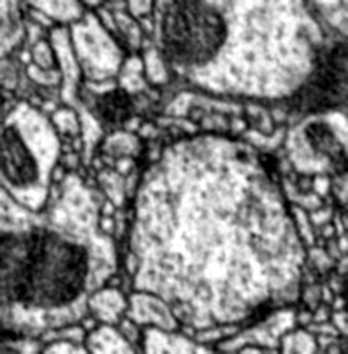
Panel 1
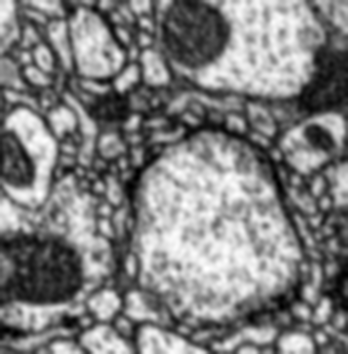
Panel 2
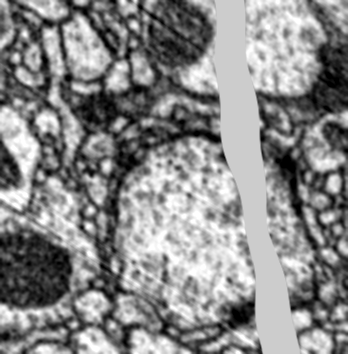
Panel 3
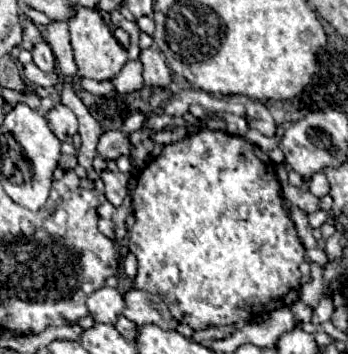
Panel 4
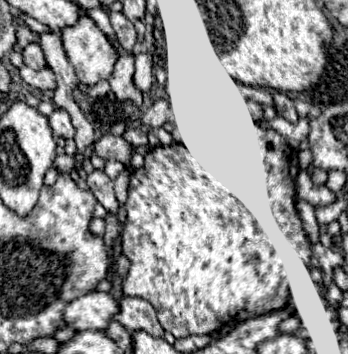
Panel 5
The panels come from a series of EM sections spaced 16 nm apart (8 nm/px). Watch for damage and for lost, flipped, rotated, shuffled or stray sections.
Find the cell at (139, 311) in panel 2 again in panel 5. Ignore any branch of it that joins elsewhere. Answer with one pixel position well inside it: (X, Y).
(136, 314)

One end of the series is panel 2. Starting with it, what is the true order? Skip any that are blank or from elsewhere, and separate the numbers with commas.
2, 4, 3, 1, 5

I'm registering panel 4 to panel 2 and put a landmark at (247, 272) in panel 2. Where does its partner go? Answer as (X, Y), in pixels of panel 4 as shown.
(247, 272)

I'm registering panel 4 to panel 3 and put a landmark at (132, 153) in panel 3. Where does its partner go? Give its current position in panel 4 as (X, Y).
(148, 152)

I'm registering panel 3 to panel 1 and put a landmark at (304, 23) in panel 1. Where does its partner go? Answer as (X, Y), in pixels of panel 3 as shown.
(307, 23)

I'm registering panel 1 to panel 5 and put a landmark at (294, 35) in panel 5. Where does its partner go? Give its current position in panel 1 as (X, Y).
(281, 40)

